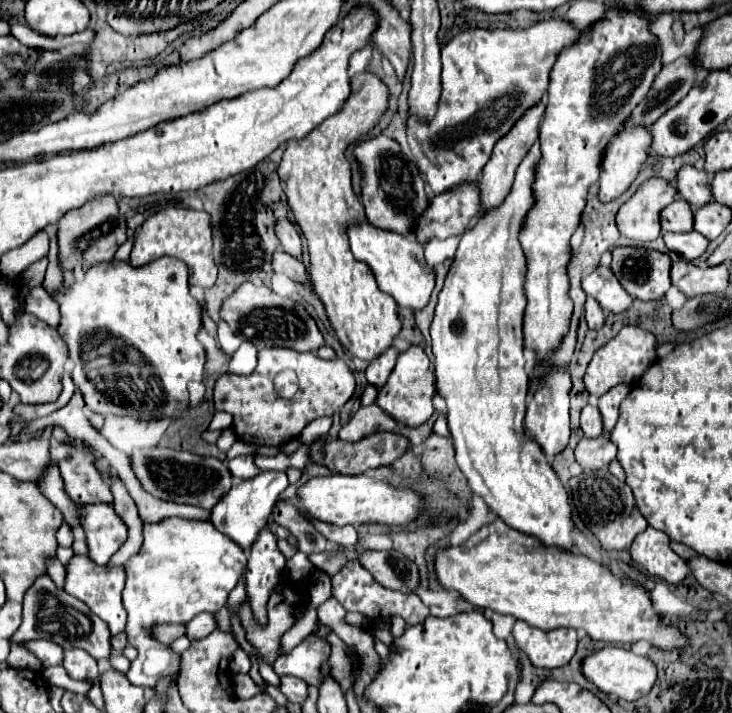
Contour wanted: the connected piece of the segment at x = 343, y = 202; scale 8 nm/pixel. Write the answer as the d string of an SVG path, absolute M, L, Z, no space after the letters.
M370 72L354 76L350 88L352 92L340 112L324 120L324 124L304 140L288 142L278 172L288 206L308 242L312 266L310 278L324 304L330 326L352 356L372 362L392 346L402 322L398 320L396 300L378 288L372 270L354 258L348 236L344 236L344 220L366 220L364 208L352 190L350 162L346 160L344 150L374 128L380 114L386 110L388 88Z

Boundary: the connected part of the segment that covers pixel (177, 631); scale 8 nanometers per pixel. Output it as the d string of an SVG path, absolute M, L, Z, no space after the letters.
M170 624L170 626L158 626L158 628L154 628L154 632L152 634L156 634L156 638L162 642L162 644L170 644L172 640L176 640L178 636L182 636L184 634L184 626L180 624Z

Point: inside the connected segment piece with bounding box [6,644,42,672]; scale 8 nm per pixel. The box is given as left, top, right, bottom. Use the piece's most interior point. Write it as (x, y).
(19, 657)

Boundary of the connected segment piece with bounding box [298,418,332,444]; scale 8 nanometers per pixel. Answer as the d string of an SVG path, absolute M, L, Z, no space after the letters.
M318 418L318 420L310 422L310 424L300 432L298 440L300 440L302 444L308 444L308 442L324 436L324 434L330 430L330 426L332 426L332 418Z

